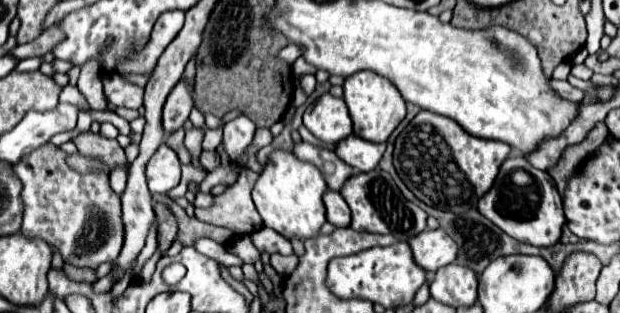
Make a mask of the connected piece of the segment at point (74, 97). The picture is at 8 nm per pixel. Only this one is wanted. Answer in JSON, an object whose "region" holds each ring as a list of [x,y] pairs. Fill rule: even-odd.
{"region":[[[66,85],[63,87],[59,96],[59,103],[69,103],[78,106],[79,110],[90,110],[86,98],[80,94],[80,91],[76,86]]]}

